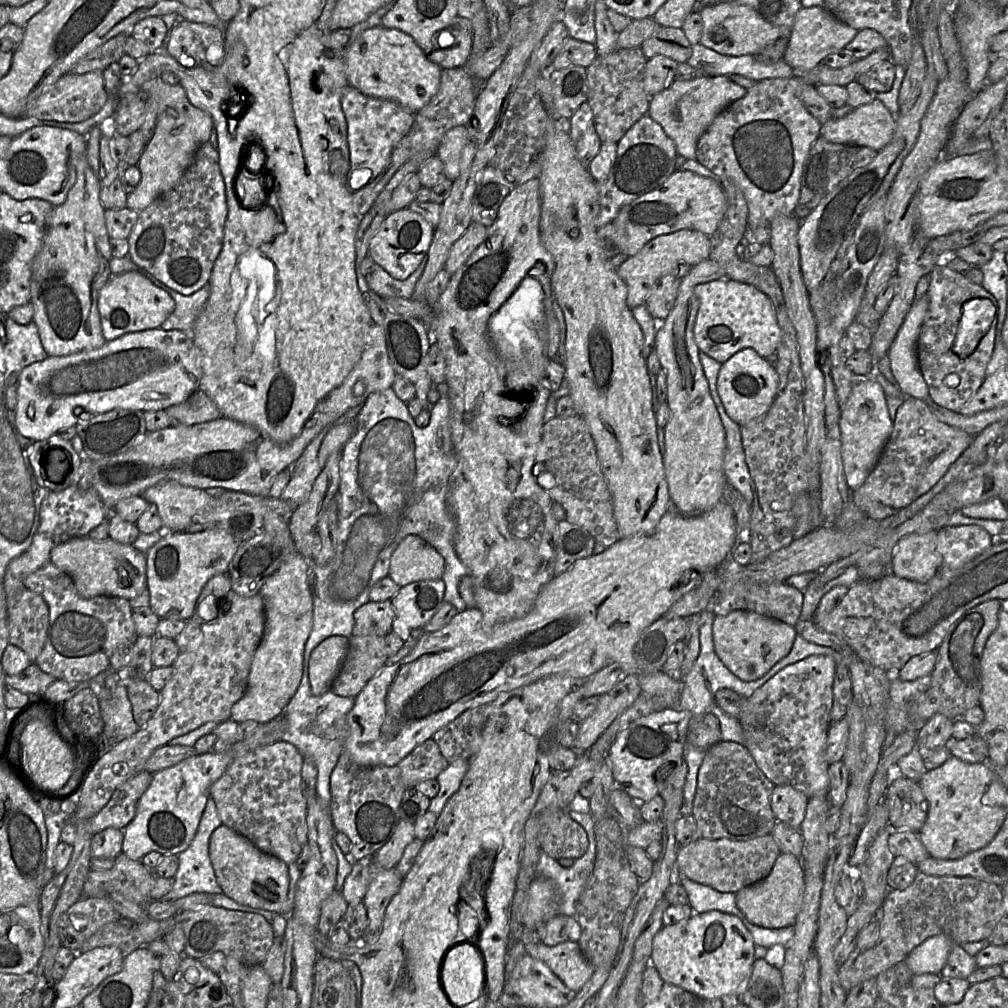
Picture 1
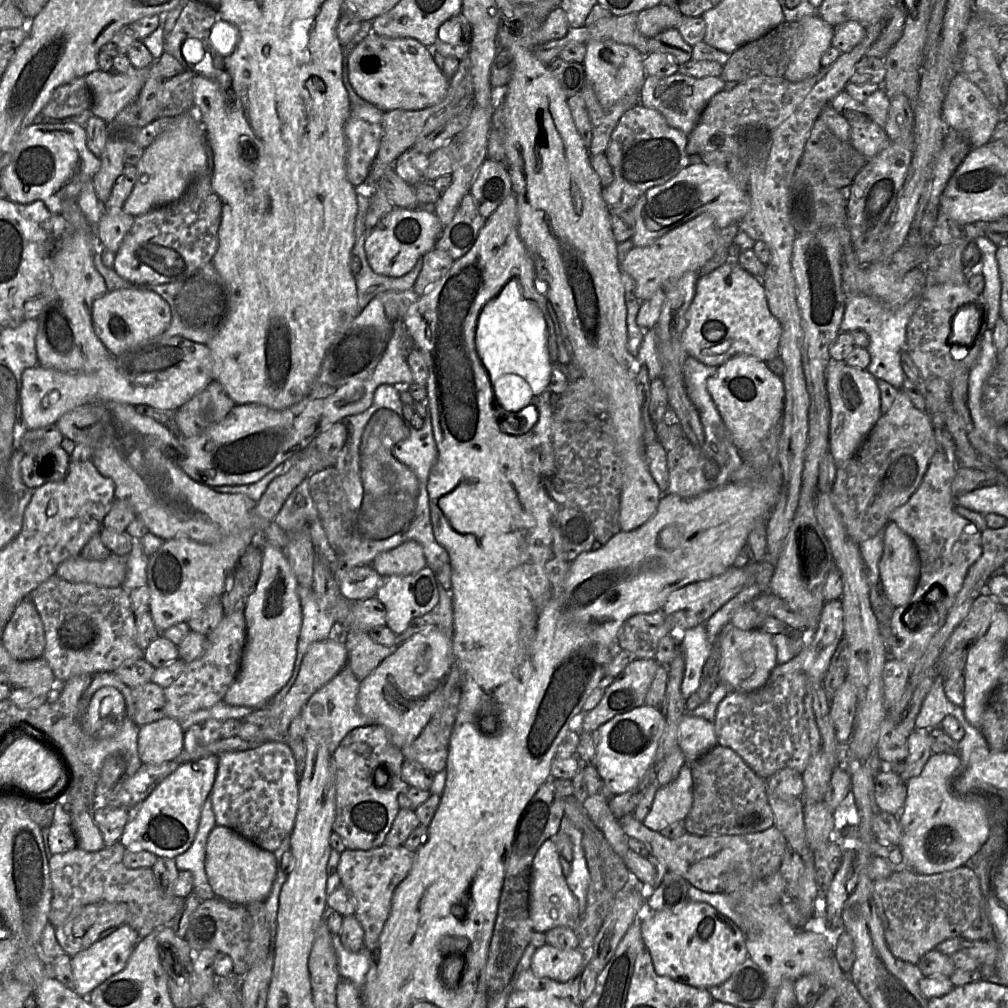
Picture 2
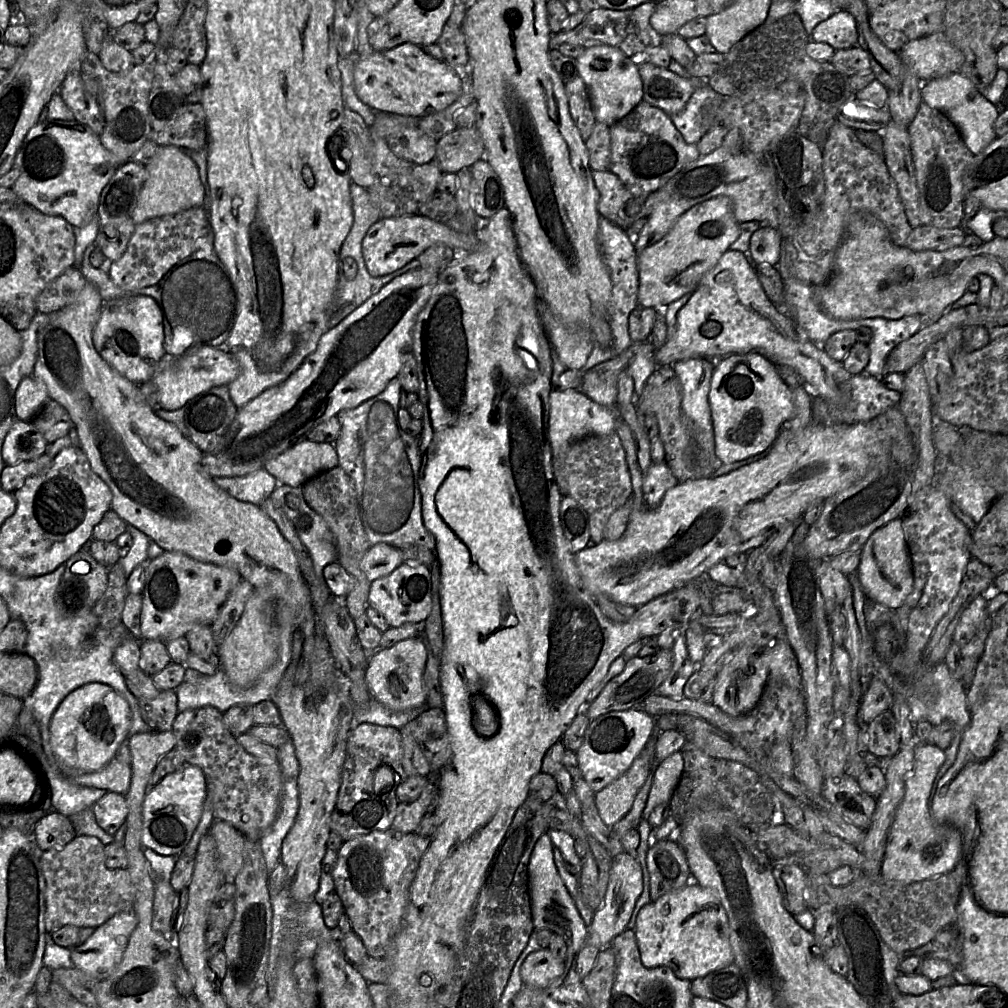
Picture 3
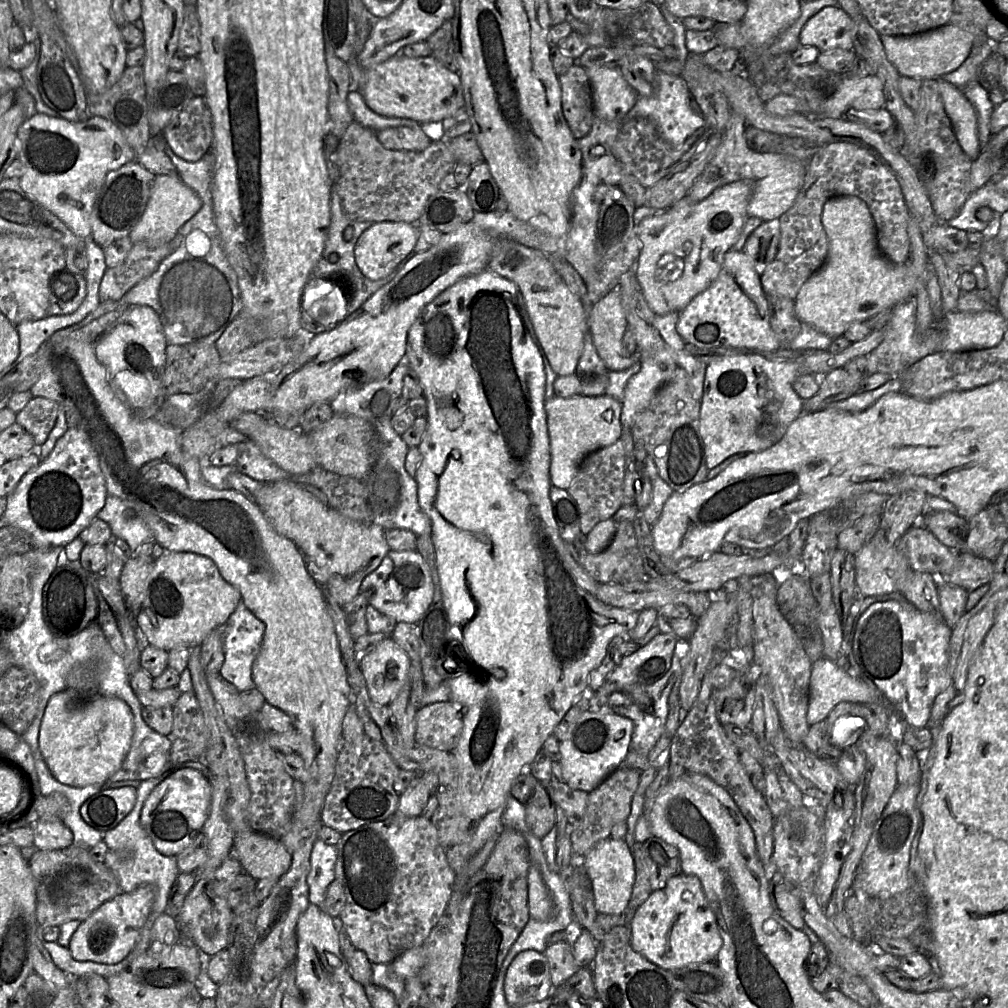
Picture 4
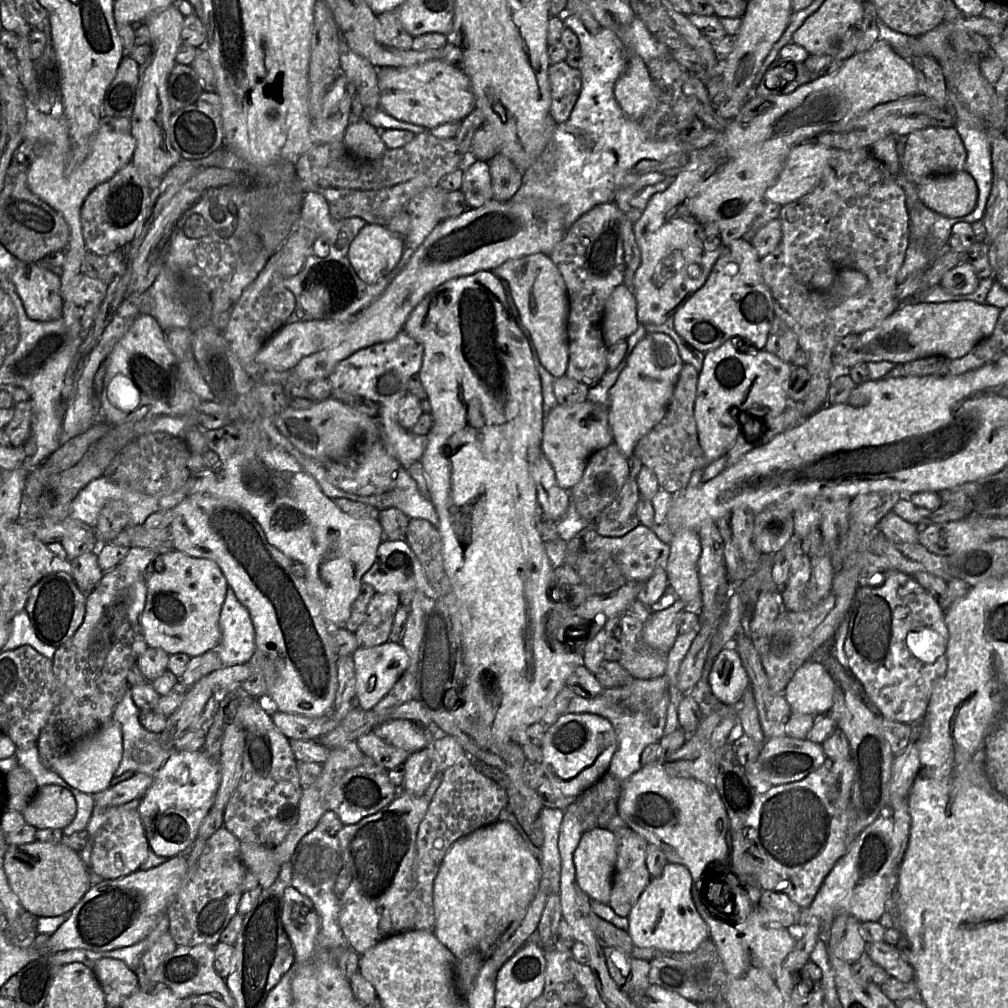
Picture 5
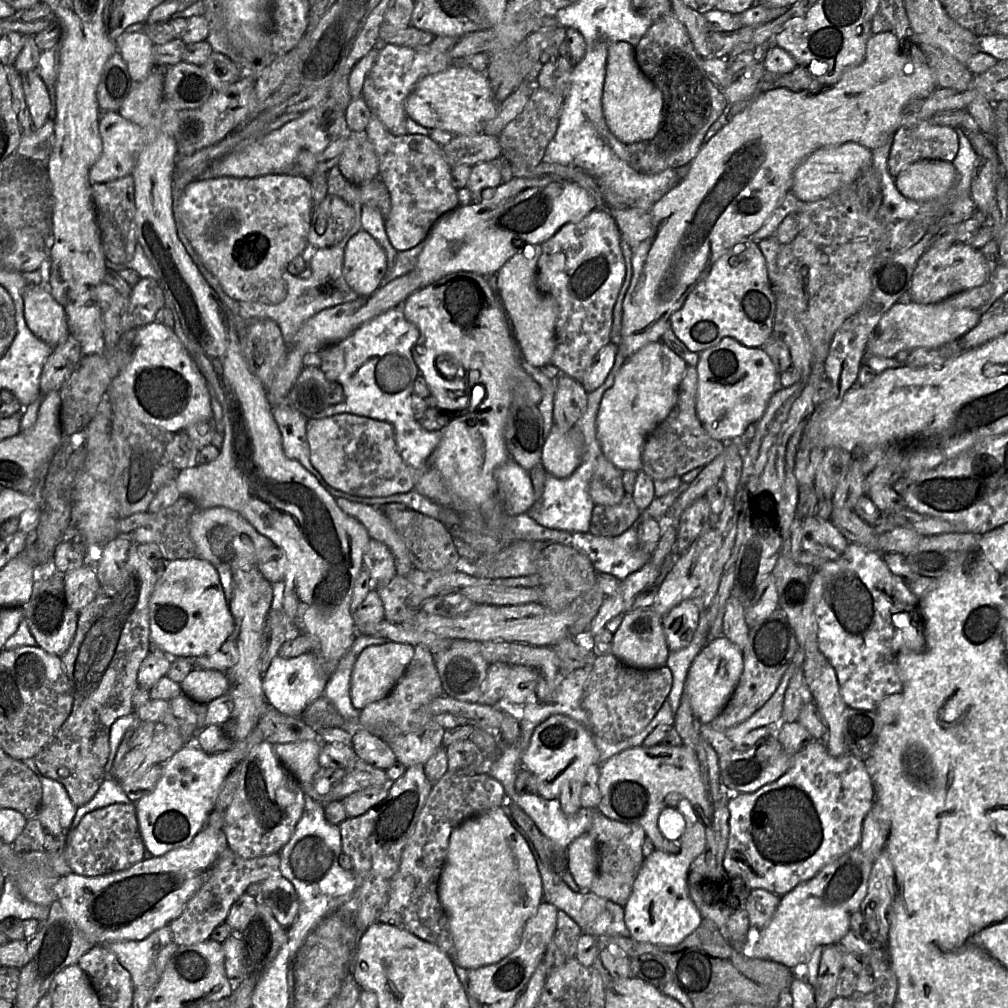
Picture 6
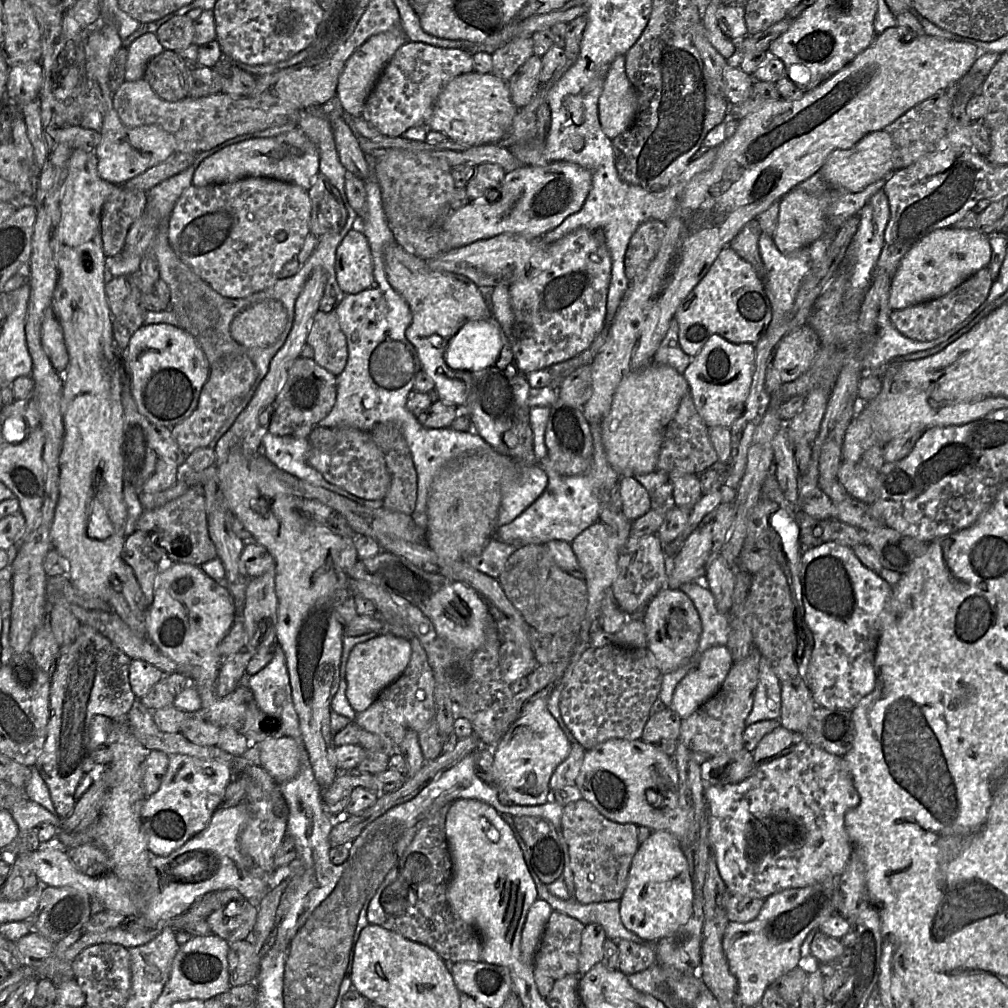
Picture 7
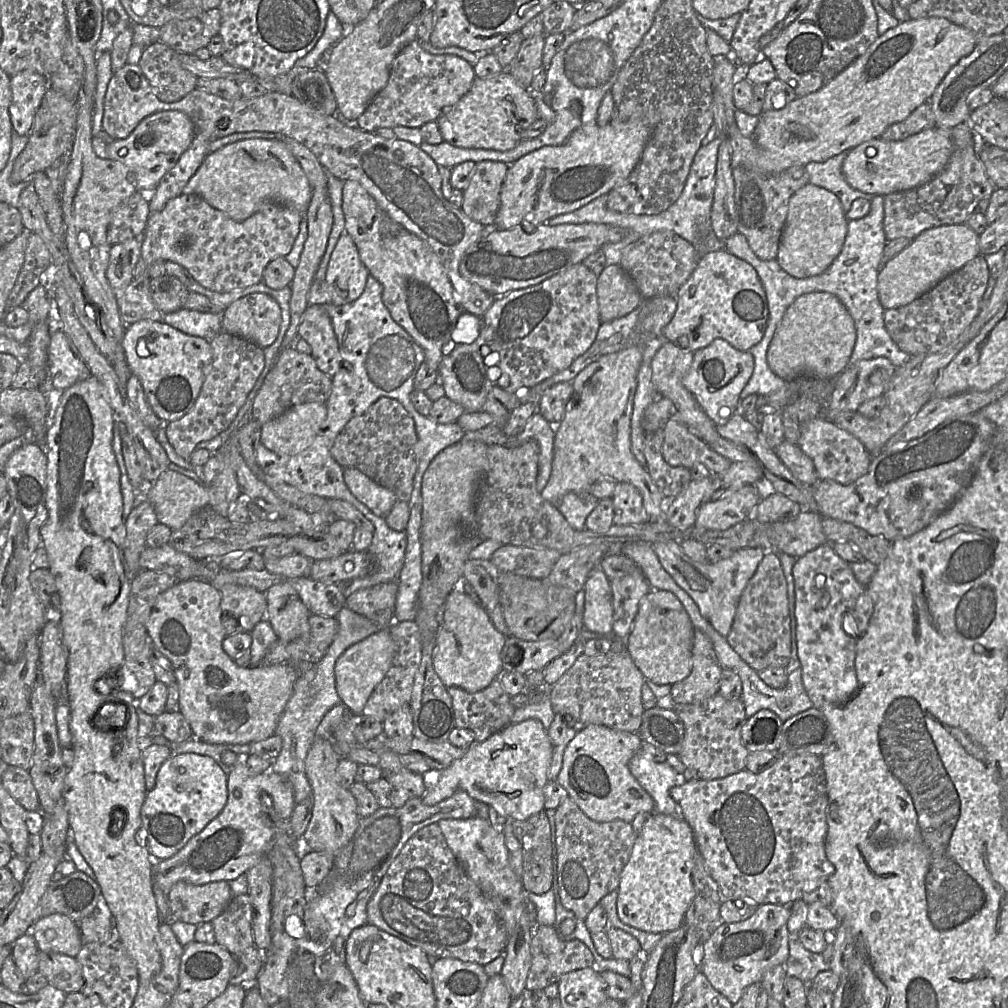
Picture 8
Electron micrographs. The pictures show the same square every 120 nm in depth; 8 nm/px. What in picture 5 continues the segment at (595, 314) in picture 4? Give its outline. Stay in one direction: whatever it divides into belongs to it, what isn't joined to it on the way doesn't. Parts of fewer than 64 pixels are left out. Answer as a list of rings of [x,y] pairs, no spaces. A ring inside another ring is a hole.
[[[624,284],[617,286],[604,308],[602,335],[607,347],[625,340],[640,328],[635,296]]]

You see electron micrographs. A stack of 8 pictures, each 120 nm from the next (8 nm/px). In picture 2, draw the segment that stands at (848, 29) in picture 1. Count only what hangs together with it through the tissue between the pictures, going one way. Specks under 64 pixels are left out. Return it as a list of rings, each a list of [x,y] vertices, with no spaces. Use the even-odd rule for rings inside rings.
[[[818,14],[806,16],[800,21],[803,42],[792,57],[783,77],[791,82],[799,82],[814,75],[821,66],[822,54],[830,48],[834,27],[826,23]]]

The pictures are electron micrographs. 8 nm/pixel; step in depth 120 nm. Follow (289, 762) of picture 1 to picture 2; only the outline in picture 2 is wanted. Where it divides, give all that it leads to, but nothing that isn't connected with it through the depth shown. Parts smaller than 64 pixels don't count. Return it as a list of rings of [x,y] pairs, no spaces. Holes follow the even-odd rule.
[[[277,741],[266,742],[246,751],[230,751],[218,754],[218,769],[210,795],[212,797],[212,806],[217,825],[226,826],[234,830],[244,838],[248,839],[255,845],[259,846],[260,848],[274,853],[274,851],[276,851],[280,847],[283,840],[287,836],[291,835],[294,829],[296,813],[299,803],[299,780],[296,770],[296,761],[289,745],[287,743]]]

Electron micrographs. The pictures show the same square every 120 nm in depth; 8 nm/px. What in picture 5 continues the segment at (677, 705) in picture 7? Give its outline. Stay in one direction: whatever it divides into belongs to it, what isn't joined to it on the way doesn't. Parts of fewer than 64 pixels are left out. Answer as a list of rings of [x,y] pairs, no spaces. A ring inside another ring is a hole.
[[[727,646],[718,653],[708,682],[718,701],[726,705],[738,704],[749,685],[749,679],[734,648]]]

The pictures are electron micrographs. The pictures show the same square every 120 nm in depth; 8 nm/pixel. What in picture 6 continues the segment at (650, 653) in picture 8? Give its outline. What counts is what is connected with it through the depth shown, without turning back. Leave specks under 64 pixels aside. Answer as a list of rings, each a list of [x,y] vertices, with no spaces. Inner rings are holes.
[[[684,600],[661,617],[670,652],[686,647],[692,640],[699,620],[698,602]]]

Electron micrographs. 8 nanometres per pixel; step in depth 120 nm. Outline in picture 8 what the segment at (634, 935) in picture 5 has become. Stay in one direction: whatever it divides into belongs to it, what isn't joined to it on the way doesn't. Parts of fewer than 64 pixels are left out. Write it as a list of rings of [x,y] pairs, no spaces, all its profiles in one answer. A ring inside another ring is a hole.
[[[651,813],[637,835],[628,862],[620,876],[617,913],[626,925],[652,933],[669,933],[684,921],[695,889],[693,867],[696,842],[683,817]]]

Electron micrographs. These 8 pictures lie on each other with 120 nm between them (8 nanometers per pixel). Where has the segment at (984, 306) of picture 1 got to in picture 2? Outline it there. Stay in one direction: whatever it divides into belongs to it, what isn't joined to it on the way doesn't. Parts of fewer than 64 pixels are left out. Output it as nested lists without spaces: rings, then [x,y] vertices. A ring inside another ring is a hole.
[[[965,305],[955,314],[949,342],[952,345],[972,346],[981,333],[983,315],[976,305]]]

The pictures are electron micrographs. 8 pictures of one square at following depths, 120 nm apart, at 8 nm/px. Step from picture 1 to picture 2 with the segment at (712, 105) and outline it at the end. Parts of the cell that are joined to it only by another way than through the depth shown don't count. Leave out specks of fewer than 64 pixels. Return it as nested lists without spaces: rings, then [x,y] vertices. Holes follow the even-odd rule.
[[[676,72],[665,77],[657,77],[646,75],[640,91],[640,104],[648,108],[653,108],[660,112],[668,124],[683,132],[685,135],[690,135],[694,130],[703,110],[705,109],[711,98],[725,89],[726,81],[720,76],[707,76],[703,78],[695,78],[688,75]]]

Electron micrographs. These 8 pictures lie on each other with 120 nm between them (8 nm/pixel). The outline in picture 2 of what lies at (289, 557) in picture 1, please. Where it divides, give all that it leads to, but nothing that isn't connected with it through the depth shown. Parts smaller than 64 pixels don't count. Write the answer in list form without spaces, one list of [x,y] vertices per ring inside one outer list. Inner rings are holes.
[[[263,543],[261,573],[255,589],[249,595],[245,604],[244,616],[246,621],[246,642],[242,653],[240,670],[223,700],[231,706],[257,706],[260,709],[268,705],[267,702],[279,692],[291,677],[302,625],[302,608],[297,578],[292,571],[286,551],[273,543]]]

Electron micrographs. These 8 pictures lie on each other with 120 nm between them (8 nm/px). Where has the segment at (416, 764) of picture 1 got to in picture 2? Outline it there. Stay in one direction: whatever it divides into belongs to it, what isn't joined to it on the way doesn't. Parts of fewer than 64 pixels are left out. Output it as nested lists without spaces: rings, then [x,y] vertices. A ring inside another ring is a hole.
[[[429,723],[419,736],[402,749],[405,760],[413,761],[432,773],[446,769],[449,745],[445,745]]]

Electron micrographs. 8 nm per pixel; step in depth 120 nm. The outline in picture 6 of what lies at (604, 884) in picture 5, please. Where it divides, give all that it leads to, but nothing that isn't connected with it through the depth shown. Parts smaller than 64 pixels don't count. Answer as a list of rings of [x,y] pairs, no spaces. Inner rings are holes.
[[[586,832],[577,837],[567,848],[568,871],[580,887],[589,892],[598,869],[598,844],[593,834]]]

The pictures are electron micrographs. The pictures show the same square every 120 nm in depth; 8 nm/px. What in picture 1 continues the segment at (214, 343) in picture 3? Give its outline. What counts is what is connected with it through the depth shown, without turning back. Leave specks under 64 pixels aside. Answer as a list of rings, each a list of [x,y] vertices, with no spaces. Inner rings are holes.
[[[157,279],[154,285],[167,291],[175,301],[174,311],[160,327],[165,330],[177,329],[191,332],[198,315],[210,296],[210,284],[205,284],[190,295],[181,294]]]

